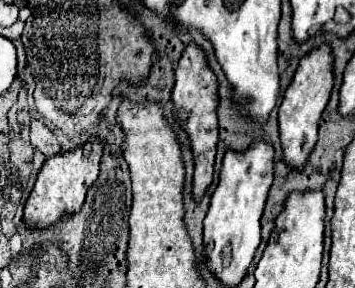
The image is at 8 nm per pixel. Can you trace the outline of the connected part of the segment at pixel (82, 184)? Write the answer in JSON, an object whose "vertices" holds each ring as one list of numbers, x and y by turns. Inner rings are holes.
{"vertices":[[92,141,76,151,70,151,64,155,54,155,52,159,48,159,44,163,44,167,40,169,36,185,26,201,24,225,32,231,38,231,38,229,48,229,48,227,64,221,64,217,76,215,84,205,88,189,92,187,92,183,98,177,100,157,102,157,102,145,98,141]]}

